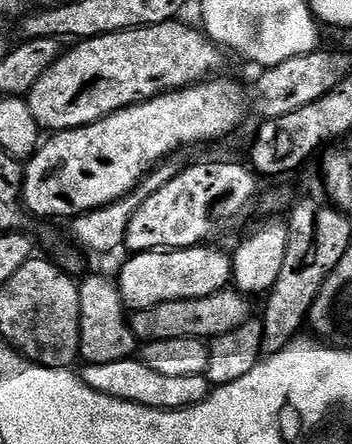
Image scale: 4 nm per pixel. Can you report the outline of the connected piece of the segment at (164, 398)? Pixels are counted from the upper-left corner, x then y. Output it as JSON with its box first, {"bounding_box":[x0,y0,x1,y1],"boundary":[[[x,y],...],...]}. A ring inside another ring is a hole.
{"bounding_box":[82,358,210,412],"boundary":[[[129,358],[122,362],[89,364],[83,370],[85,371],[82,372],[84,384],[96,392],[113,396],[119,400],[129,400],[147,408],[159,408],[161,412],[193,408],[195,404],[205,400],[210,391],[207,375],[177,378],[166,374],[157,374],[138,358]]]}

